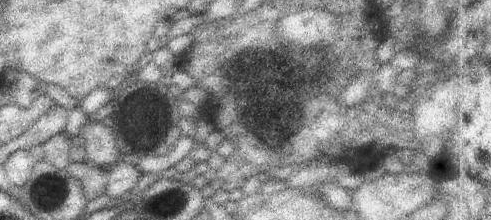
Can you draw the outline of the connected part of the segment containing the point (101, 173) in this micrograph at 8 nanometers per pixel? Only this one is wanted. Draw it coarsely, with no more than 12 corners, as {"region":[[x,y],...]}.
{"region":[[90,160],[65,170],[79,180],[87,200],[105,193],[108,169]]}

